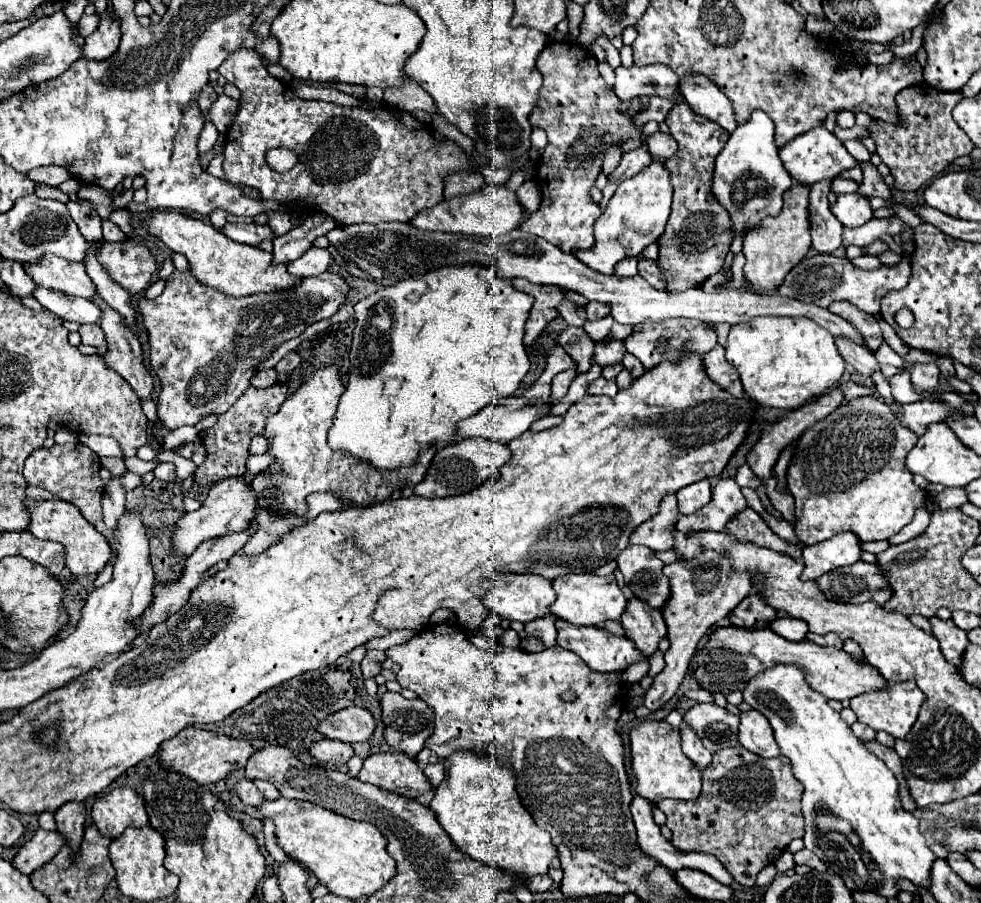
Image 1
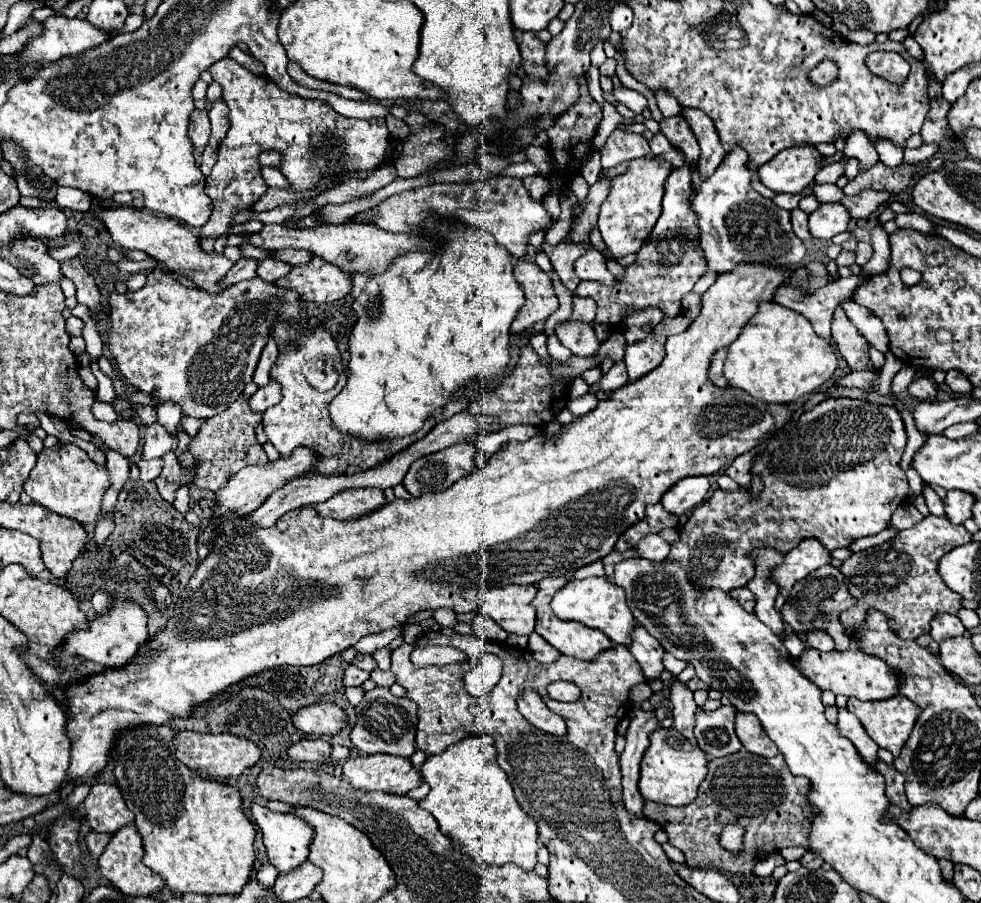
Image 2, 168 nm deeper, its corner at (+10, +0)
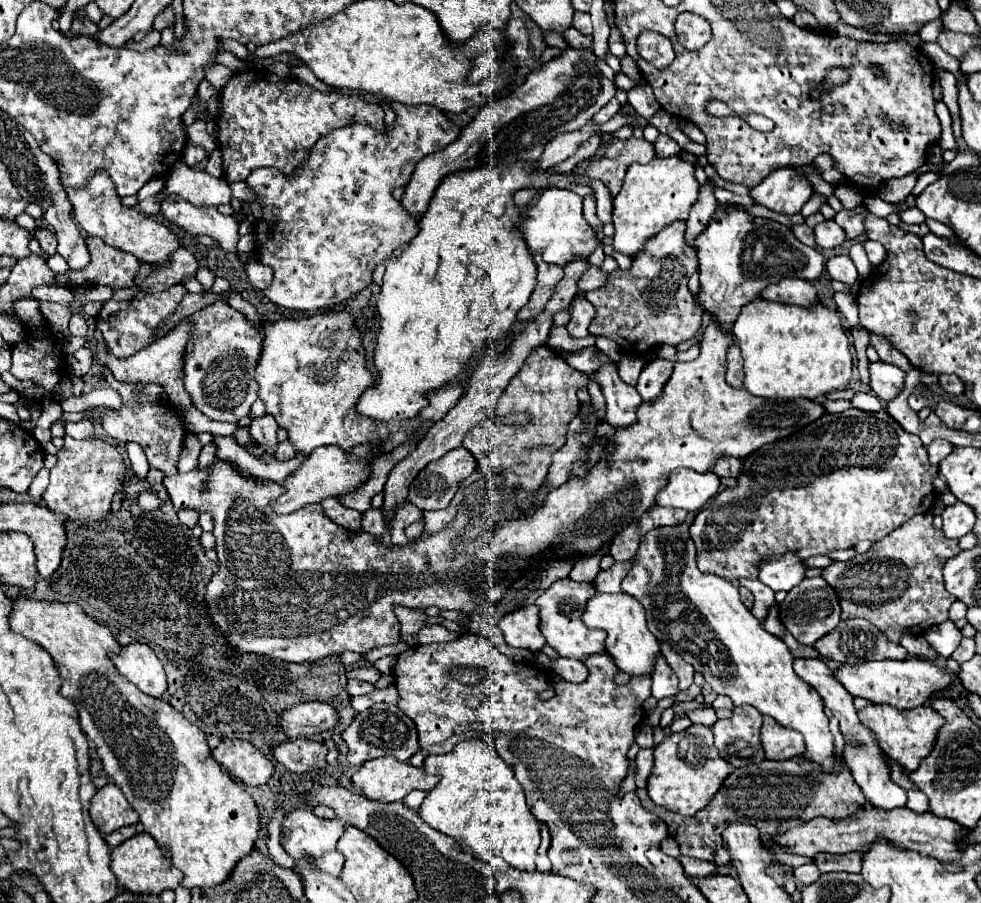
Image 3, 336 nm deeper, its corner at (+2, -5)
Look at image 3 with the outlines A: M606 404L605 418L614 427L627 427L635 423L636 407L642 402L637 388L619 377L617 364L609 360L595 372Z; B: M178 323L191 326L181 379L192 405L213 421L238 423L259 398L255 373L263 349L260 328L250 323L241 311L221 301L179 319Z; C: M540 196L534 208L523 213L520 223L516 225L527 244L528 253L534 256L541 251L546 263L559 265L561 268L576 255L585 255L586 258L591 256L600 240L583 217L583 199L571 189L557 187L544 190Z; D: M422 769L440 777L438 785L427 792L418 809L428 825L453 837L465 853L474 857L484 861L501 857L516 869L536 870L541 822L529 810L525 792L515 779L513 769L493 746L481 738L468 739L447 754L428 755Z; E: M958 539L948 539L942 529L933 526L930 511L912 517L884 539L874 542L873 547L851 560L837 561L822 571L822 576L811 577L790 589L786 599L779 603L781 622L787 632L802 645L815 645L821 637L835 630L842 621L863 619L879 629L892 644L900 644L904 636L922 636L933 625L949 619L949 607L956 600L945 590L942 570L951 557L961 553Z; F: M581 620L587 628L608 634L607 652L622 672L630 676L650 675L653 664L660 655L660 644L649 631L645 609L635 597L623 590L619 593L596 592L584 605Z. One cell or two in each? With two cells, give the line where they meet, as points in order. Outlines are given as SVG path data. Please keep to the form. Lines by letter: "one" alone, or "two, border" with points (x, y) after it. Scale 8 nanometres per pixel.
A: one
B: one
C: one
D: one
E: two, border (822, 575), (838, 596), (842, 620)
F: one

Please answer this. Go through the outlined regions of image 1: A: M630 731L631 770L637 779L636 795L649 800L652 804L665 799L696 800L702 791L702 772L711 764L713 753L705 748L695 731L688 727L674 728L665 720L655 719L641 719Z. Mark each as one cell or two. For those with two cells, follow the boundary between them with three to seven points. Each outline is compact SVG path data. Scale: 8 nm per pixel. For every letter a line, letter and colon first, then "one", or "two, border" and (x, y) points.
A: two, border (680, 729), (681, 750), (701, 772)

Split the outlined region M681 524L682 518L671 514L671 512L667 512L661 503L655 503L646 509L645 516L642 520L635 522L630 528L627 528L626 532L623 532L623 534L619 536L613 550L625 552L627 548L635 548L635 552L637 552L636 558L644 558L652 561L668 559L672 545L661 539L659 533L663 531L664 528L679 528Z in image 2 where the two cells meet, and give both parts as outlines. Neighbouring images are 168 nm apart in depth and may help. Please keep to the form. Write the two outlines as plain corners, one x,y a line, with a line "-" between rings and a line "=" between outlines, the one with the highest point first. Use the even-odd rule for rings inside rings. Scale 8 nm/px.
655,503
646,509
642,520
635,522
630,528
627,528
626,532
619,536
613,550
625,552
627,548
632,548
645,536
651,535
651,533
659,534
664,528
679,528
681,524
682,518
667,512
661,503
=
651,533
651,535
643,537
639,540
639,543
632,546
637,552
636,558
652,561
668,559
671,547
672,545
661,539
658,533

